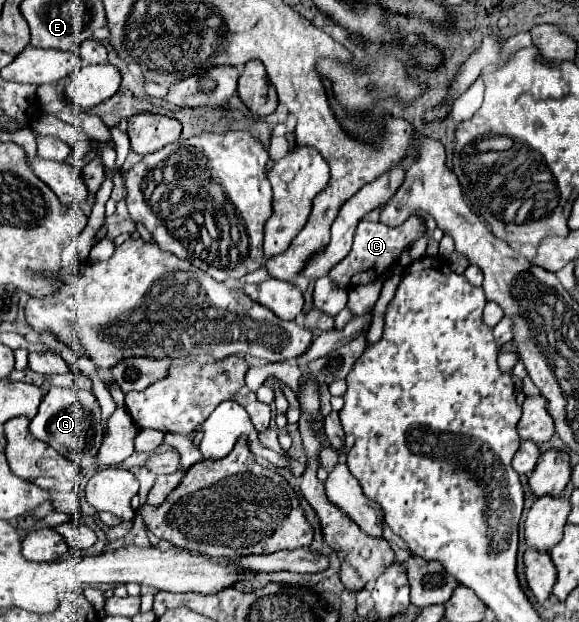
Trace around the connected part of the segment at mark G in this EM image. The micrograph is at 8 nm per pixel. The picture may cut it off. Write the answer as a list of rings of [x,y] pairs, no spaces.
[[[51,386],[41,402],[37,416],[31,420],[29,430],[33,432],[35,438],[47,442],[49,446],[59,450],[69,460],[91,458],[97,454],[101,438],[103,438],[99,402],[91,390]]]

